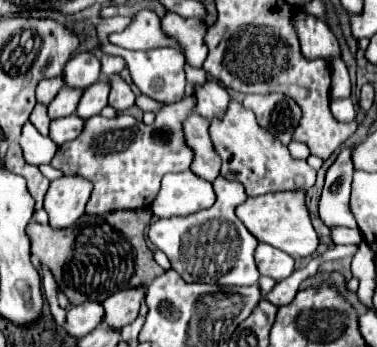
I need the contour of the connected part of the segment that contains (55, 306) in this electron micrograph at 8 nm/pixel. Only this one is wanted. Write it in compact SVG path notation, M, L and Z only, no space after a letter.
M45 266L43 268L43 290L45 290L45 300L49 302L49 308L51 308L51 314L57 322L57 326L63 326L65 324L65 316L71 308L71 302L69 298L59 290L51 270Z

